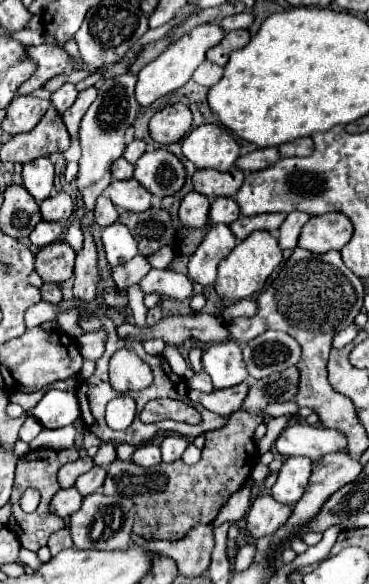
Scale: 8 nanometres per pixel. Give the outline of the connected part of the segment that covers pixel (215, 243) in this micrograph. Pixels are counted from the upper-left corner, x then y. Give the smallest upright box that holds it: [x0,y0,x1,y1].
[188,225,236,285]

